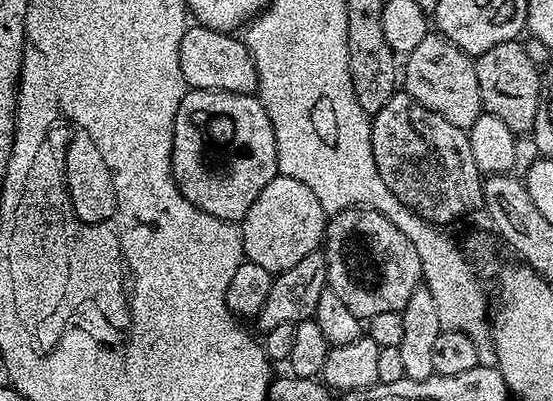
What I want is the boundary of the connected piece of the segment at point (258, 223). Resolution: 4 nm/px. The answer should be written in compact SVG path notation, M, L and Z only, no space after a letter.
M276 174L258 193L254 205L245 213L239 224L244 242L244 258L254 265L262 265L262 269L279 273L294 268L302 257L321 246L326 230L326 216L322 205L318 205L318 197L302 185L302 181L294 181L294 177Z

